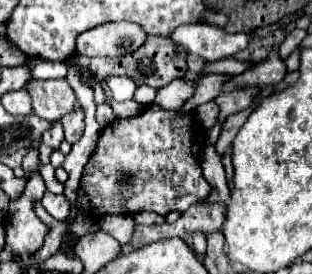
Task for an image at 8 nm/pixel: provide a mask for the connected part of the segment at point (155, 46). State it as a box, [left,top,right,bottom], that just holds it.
[76,36,188,88]

